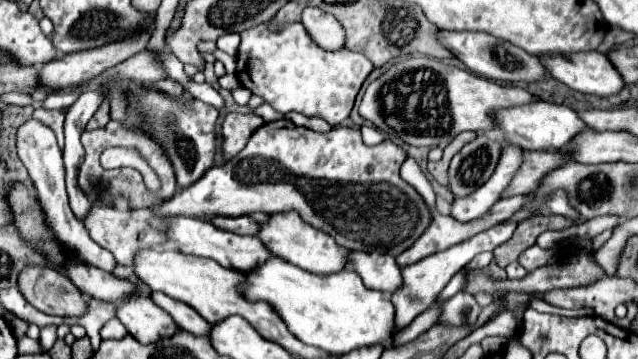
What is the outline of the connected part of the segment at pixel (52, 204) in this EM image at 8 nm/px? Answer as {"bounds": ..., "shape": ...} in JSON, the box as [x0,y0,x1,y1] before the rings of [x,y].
{"bounds":[17,119,117,273],"shape":[[[29,119],[17,131],[17,155],[29,171],[29,177],[39,193],[39,201],[47,213],[47,221],[51,223],[53,233],[57,235],[57,239],[63,247],[73,251],[73,261],[85,261],[93,267],[113,273],[113,269],[117,267],[115,257],[109,251],[105,251],[103,247],[99,247],[97,243],[93,243],[93,239],[89,239],[89,233],[85,231],[83,223],[73,215],[73,211],[69,207],[69,199],[67,199],[67,191],[65,191],[65,169],[63,169],[61,149],[57,145],[55,133],[41,121]]]}

